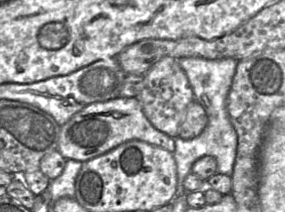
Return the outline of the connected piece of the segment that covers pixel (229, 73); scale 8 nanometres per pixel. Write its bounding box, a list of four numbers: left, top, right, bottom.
[174,57,238,196]

